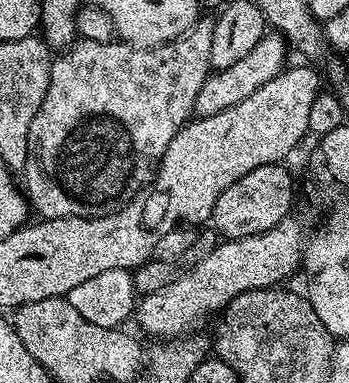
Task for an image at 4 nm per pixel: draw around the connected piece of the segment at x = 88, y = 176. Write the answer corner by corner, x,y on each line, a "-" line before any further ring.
198,20
192,28
185,30
175,40
163,42
159,46
133,45
125,40
96,42
95,40
81,38
73,42
68,48
62,49
52,59
49,67
47,94
43,96
43,102
39,104
39,112
35,112
35,120
31,124
31,132
29,133
30,154
27,156
23,171
23,177
25,177
26,182
26,186
23,186
24,193
27,195
32,209
36,213
37,210
41,213
38,215
42,219
96,218
98,214
108,211
114,204
120,203
130,192
140,191
152,179
157,168
157,163
160,162
167,144
171,142
171,136
175,136
175,132
179,132
181,127
190,121
191,115
194,113
193,104
195,96
199,92
199,88
202,87
202,84
205,83
205,79
211,73
209,61
211,60
212,35
213,22

